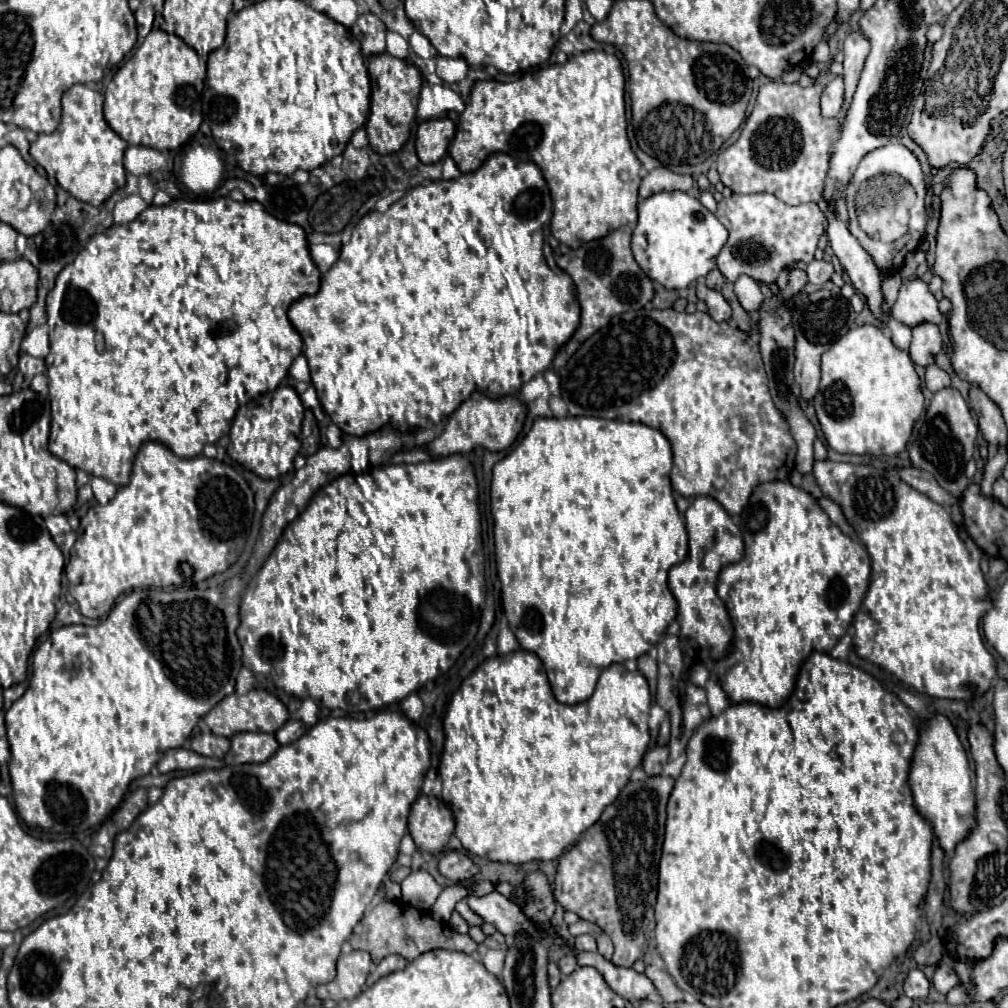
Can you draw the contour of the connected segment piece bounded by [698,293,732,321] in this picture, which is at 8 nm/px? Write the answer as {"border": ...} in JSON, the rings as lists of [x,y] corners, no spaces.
{"border":[[[716,293],[714,297],[698,297],[698,299],[708,303],[708,313],[710,313],[710,317],[714,321],[728,321],[730,319],[732,309],[730,309],[730,305],[726,303],[726,299],[720,293]]]}

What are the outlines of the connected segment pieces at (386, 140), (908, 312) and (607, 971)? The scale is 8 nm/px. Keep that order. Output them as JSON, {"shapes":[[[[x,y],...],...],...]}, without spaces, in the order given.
{"shapes":[[[[390,53],[372,55],[368,59],[368,75],[370,75],[370,85],[372,85],[372,99],[370,99],[372,103],[370,103],[370,117],[364,129],[368,133],[370,147],[380,155],[394,153],[406,143],[410,135],[410,123],[416,117],[422,77],[414,63],[392,57]]],[[[918,277],[902,283],[898,299],[892,309],[892,317],[910,327],[922,321],[930,321],[930,323],[942,321],[942,313],[938,311],[938,301],[930,293],[928,285]]],[[[578,953],[578,963],[580,965],[590,965],[596,971],[600,971],[602,977],[606,979],[606,983],[610,985],[610,989],[614,993],[622,995],[624,999],[632,1001],[632,1003],[636,1003],[640,999],[646,999],[646,997],[650,997],[650,999],[656,997],[656,989],[646,975],[636,973],[634,969],[616,967],[614,963],[606,961],[598,953]]]]}

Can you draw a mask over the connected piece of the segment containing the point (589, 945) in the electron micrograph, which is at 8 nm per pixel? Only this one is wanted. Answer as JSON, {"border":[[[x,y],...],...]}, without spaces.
{"border":[[[578,935],[576,937],[576,951],[596,951],[596,941],[592,935]]]}

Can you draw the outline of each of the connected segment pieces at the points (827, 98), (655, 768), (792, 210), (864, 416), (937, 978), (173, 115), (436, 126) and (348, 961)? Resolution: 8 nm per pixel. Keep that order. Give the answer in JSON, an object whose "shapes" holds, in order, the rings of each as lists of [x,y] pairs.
{"shapes":[[[[836,77],[824,89],[822,115],[824,117],[836,117],[838,111],[842,109],[842,99],[844,99],[844,79]]],[[[654,745],[650,751],[646,751],[644,761],[642,761],[642,767],[644,767],[646,775],[662,773],[662,767],[668,761],[668,753],[670,753],[668,745]]],[[[732,193],[718,203],[714,215],[730,231],[726,245],[718,255],[718,269],[728,281],[736,281],[738,275],[746,273],[766,285],[774,283],[782,269],[792,261],[814,259],[818,239],[826,229],[826,215],[818,209],[816,203],[802,203],[792,207],[770,193]]],[[[862,325],[850,329],[822,355],[822,381],[814,397],[814,409],[820,423],[820,431],[828,447],[846,455],[898,455],[906,449],[912,435],[912,427],[924,411],[924,395],[920,389],[920,377],[912,365],[908,351],[894,347],[892,339],[874,325]]],[[[940,961],[938,967],[936,967],[932,983],[940,993],[948,993],[952,987],[956,987],[960,983],[960,979],[958,979],[958,973],[948,963]]],[[[152,29],[144,43],[134,51],[134,55],[114,73],[112,83],[108,83],[104,93],[104,117],[108,125],[128,143],[146,145],[160,151],[170,151],[184,145],[198,131],[202,121],[202,87],[206,76],[206,60],[192,47],[182,43],[176,35],[162,29]]],[[[450,119],[422,121],[416,131],[416,153],[422,163],[438,163],[450,141],[454,139],[456,125]]],[[[352,951],[348,955],[338,957],[338,975],[332,983],[326,983],[324,989],[328,991],[328,999],[344,1001],[354,999],[370,973],[370,953],[366,951]]]]}

